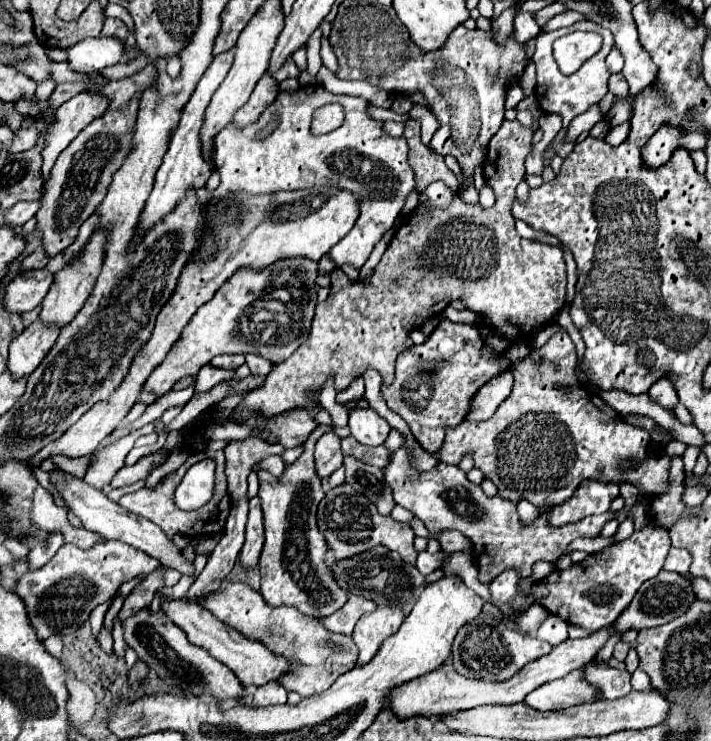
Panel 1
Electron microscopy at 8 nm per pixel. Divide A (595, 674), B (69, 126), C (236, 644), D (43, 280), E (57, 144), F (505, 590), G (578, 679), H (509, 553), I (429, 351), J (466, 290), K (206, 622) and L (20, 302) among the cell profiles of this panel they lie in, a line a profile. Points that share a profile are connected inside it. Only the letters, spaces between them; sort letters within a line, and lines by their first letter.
A
B E
C K
D L
F
G
H
I
J

